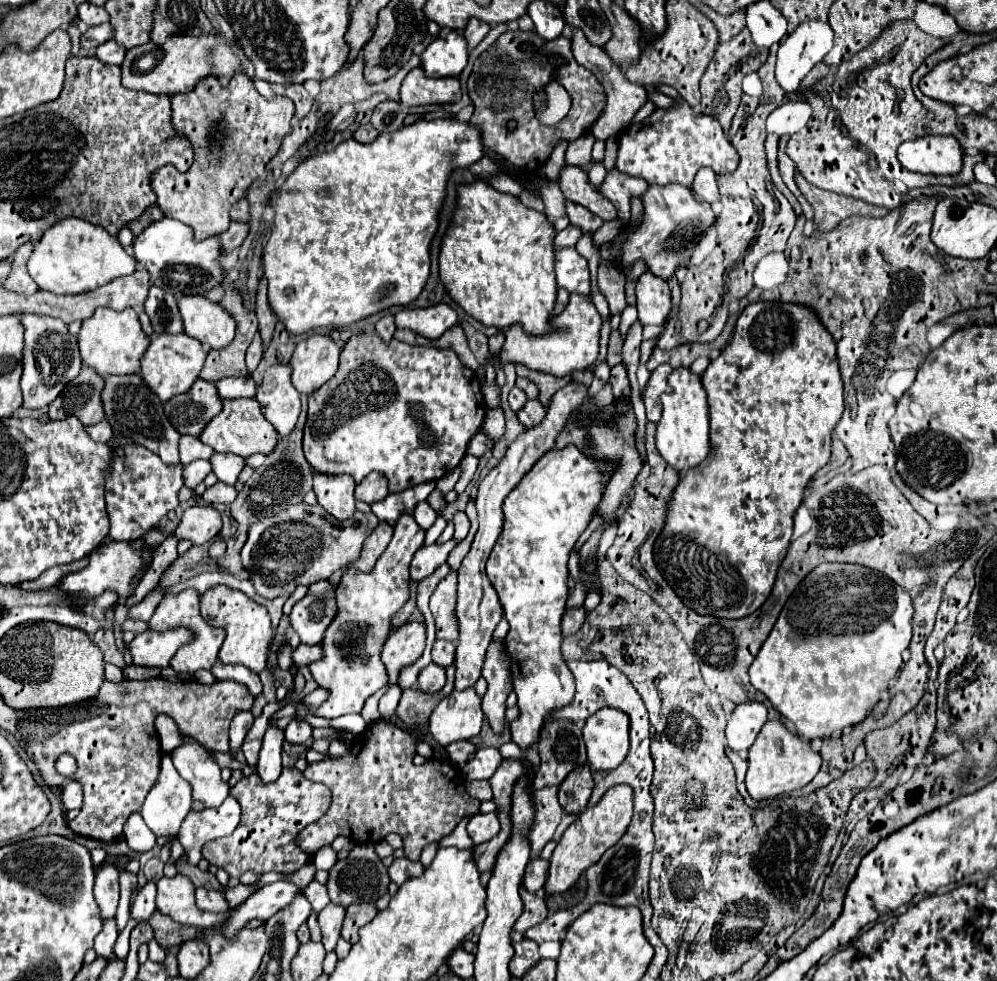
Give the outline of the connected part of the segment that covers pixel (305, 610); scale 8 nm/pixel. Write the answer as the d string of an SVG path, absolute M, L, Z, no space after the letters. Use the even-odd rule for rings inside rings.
M319 581L309 587L307 595L295 603L291 611L291 627L301 637L301 643L315 645L323 639L323 631L337 613L335 587L329 581Z

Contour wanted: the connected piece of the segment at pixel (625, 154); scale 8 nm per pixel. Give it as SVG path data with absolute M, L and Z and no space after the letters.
M677 97L671 109L655 109L641 125L631 125L619 135L619 155L615 167L655 185L691 185L699 167L711 167L717 175L723 175L735 171L737 163L739 155L727 141L719 121L703 113L693 115L689 103Z

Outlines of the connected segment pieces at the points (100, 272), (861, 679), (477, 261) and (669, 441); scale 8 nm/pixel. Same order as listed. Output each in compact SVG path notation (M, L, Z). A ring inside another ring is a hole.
M69 217L45 231L45 237L41 237L29 257L27 269L39 289L57 295L79 295L93 291L121 275L131 275L135 271L135 259L121 247L117 237L109 235L99 225Z
M823 563L815 567L787 599L773 631L749 667L751 685L767 695L771 705L789 719L797 733L811 739L827 739L865 719L879 701L887 681L901 667L901 651L911 641L913 605L909 593L895 581L863 565Z
M485 181L461 183L457 185L457 207L451 215L449 229L441 239L441 283L445 285L451 299L483 325L507 329L515 323L521 323L527 333L541 335L551 329L549 313L555 305L557 295L557 283L553 277L553 237L555 229L551 221L543 213L525 207L519 197L501 193Z
M675 369L669 375L671 393L661 395L663 415L657 423L657 449L677 471L699 465L709 453L709 403L701 377L691 369Z

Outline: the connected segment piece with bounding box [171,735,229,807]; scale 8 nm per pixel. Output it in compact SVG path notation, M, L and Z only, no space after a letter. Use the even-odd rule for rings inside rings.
M183 735L183 745L179 745L177 749L171 751L171 759L173 759L173 765L175 765L177 773L185 781L191 783L191 787L193 787L193 799L203 801L205 807L219 807L225 801L225 797L229 795L229 785L221 779L221 767L219 767L219 763L211 757L211 753L199 741L195 741L189 735Z

